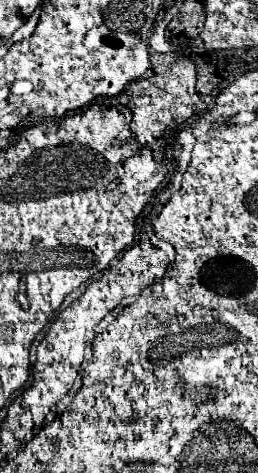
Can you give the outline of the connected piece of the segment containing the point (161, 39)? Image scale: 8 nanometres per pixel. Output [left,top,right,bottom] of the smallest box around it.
[149,34,171,53]

